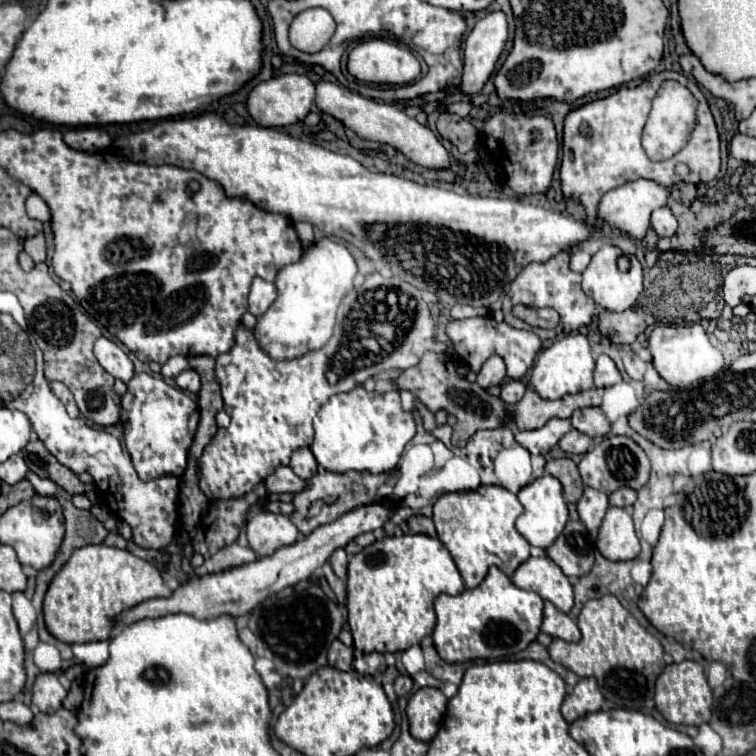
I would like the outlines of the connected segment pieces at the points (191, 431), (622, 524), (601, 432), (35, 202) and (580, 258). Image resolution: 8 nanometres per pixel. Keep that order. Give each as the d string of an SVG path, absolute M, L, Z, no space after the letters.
M139 373L127 383L127 393L121 397L123 435L131 461L143 481L161 477L165 469L185 469L185 455L193 443L199 423L199 405L183 389L171 387L163 377Z
M609 507L599 527L599 553L609 561L627 561L639 555L639 539L635 535L633 519L625 509Z
M601 407L577 409L577 413L571 415L571 423L577 431L581 431L589 437L605 437L611 431L611 423L603 415Z
M33 193L33 195L27 199L27 213L29 213L29 217L33 217L33 219L37 219L37 221L41 221L41 223L47 223L49 217L51 217L47 203L45 203L37 193Z
M575 251L573 255L571 255L571 269L575 271L575 273L583 273L585 271L585 267L589 265L589 261L591 261L591 255L589 253L585 253L585 251Z

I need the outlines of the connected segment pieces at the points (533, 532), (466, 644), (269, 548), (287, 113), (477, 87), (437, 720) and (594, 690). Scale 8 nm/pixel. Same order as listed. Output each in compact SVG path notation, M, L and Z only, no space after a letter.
M543 475L543 477L537 477L533 483L525 485L521 491L519 491L519 501L523 505L523 513L519 515L515 527L517 531L535 547L541 547L541 549L547 549L549 545L553 545L553 541L561 535L565 523L569 521L569 513L567 513L567 503L563 499L563 489L561 489L561 483L551 477L551 475Z
M491 567L487 577L475 589L465 589L461 595L439 595L435 599L437 625L433 643L443 661L463 663L475 659L509 659L535 641L541 629L543 599L519 589L497 567Z
M259 511L245 527L249 547L259 555L273 555L279 547L293 545L299 537L297 527L285 515L275 515L269 511Z
M289 73L289 75L279 75L269 81L257 83L249 93L247 111L261 127L285 127L285 125L301 123L311 109L313 99L315 99L315 83L307 75Z
M491 11L477 21L473 31L465 39L463 49L463 93L479 93L483 89L483 85L495 71L507 37L507 17L503 11Z
M433 687L417 689L409 697L409 703L405 709L413 737L429 743L441 725L445 707L447 707L447 697L439 689L433 689Z
M585 677L581 679L573 693L569 693L561 705L561 715L565 717L567 723L573 723L575 719L599 711L603 705L603 695L599 691L599 685L595 677Z

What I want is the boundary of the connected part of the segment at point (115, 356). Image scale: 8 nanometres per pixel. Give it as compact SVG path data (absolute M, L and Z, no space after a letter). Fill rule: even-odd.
M99 337L95 341L95 357L101 363L101 367L115 379L121 379L127 383L133 377L133 363L129 355L111 339Z

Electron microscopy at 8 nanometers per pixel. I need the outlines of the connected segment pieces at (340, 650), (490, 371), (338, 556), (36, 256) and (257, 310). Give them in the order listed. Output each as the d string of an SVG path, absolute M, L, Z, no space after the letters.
M338 639L328 649L328 664L341 671L350 671L353 662L353 648L347 647Z
M493 355L493 357L489 357L485 363L483 363L483 367L481 367L481 371L479 371L479 375L477 375L477 383L481 385L481 387L491 387L491 385L501 385L503 381L505 381L505 363L501 361L501 357L499 355Z
M335 549L329 557L329 563L331 563L335 575L345 581L347 579L347 553L345 553L345 549Z
M39 233L37 237L23 239L23 249L31 255L31 259L35 263L45 261L45 237L43 237L43 233Z
M257 277L251 285L251 291L249 291L249 311L255 317L263 315L269 309L269 305L275 301L275 297L277 297L275 285Z

